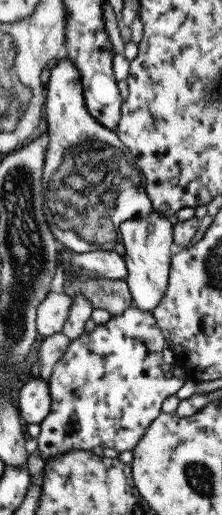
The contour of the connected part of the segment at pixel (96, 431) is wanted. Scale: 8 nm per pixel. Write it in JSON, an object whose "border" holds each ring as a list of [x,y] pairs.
{"border":[[[131,305],[129,308],[125,309],[121,315],[113,315],[110,317],[109,321],[103,324],[97,324],[92,331],[84,330],[83,333],[73,341],[67,343],[67,351],[59,359],[57,366],[53,369],[53,374],[48,382],[48,387],[50,388],[50,397],[52,405],[50,408],[50,413],[45,417],[45,420],[40,424],[41,432],[37,438],[39,453],[42,455],[45,461],[49,461],[49,458],[57,456],[59,454],[64,454],[69,450],[92,450],[93,447],[111,447],[115,451],[133,451],[133,448],[139,443],[139,440],[145,435],[145,431],[149,428],[150,424],[153,423],[159,415],[162,413],[162,403],[165,399],[169,398],[171,395],[176,395],[185,383],[184,379],[175,378],[165,378],[161,366],[164,364],[162,359],[163,350],[167,347],[165,342],[165,337],[163,337],[163,332],[161,328],[156,324],[156,319],[152,313],[147,313],[147,311],[141,311]]]}

